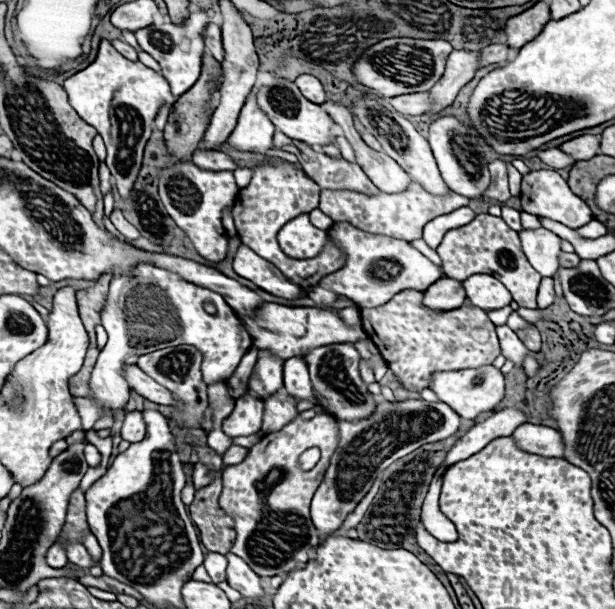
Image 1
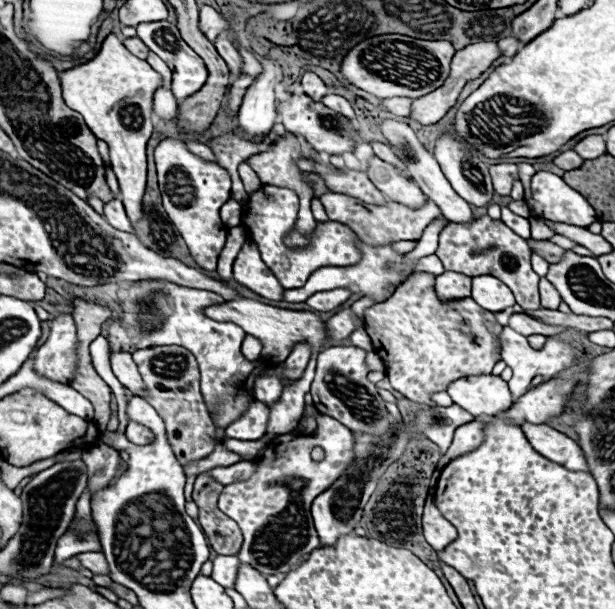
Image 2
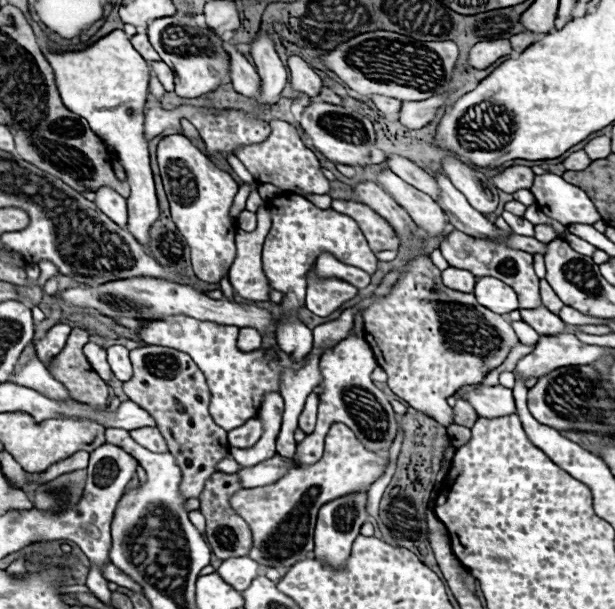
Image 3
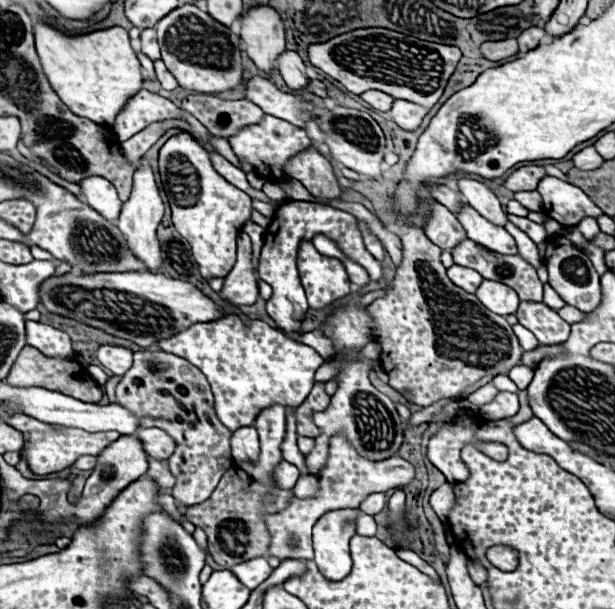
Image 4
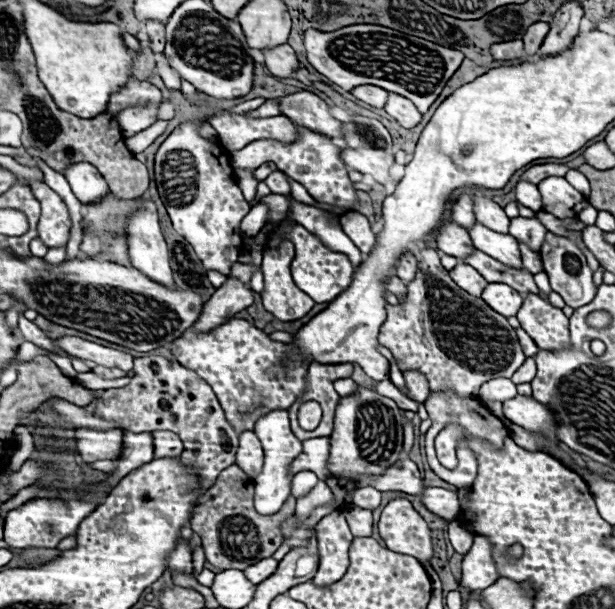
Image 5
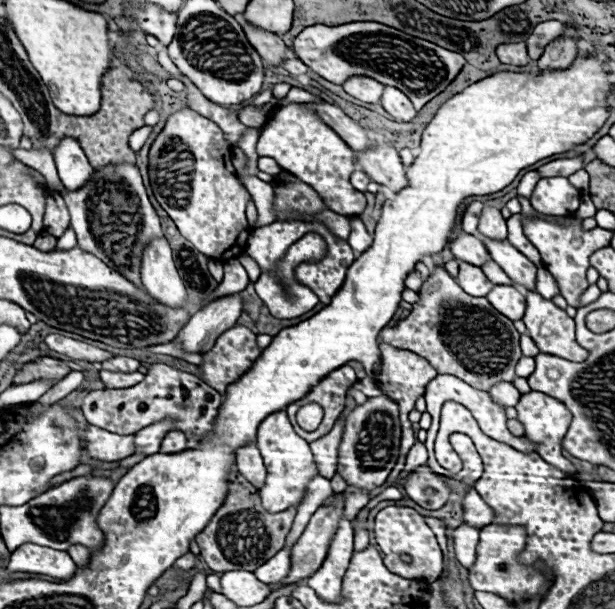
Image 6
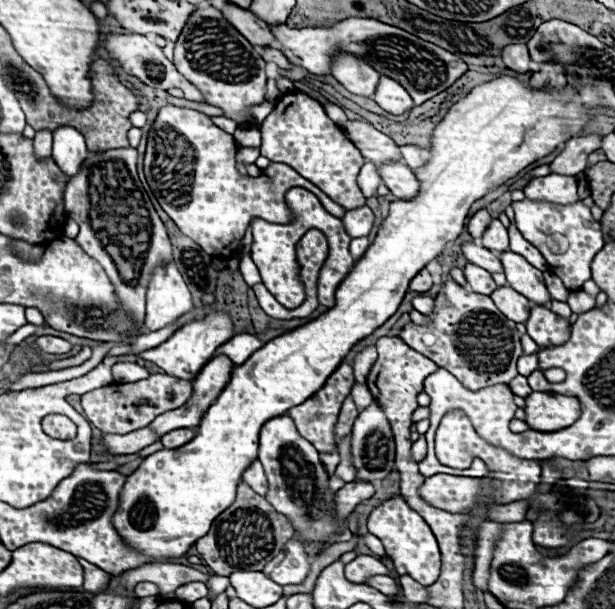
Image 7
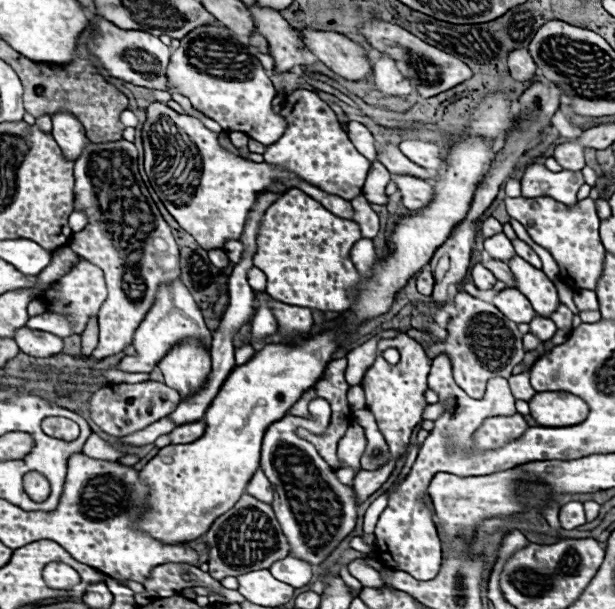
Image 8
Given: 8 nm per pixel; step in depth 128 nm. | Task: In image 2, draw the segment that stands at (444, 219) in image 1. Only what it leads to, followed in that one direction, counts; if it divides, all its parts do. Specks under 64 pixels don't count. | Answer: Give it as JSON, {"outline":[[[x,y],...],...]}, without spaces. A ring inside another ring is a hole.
{"outline":[[[436,218],[432,224],[428,224],[422,238],[418,240],[418,246],[406,256],[406,260],[410,260],[410,264],[414,264],[418,258],[434,254],[438,248],[438,234],[442,232],[442,228],[446,224],[448,224],[448,220],[444,220],[444,218]]]}

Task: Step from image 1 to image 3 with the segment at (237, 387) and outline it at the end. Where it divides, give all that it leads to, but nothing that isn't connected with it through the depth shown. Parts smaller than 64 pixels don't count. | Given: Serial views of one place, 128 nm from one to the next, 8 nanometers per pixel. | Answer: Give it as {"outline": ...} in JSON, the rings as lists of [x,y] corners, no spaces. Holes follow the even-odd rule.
{"outline":[[[242,328],[238,338],[238,348],[242,352],[254,352],[262,346],[262,336],[254,328]]]}

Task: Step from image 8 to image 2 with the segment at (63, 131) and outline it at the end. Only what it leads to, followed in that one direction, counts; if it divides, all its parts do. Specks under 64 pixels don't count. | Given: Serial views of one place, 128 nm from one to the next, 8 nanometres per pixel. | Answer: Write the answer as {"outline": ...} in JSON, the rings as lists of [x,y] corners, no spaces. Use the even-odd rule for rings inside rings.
{"outline":[[[110,200],[104,204],[104,214],[106,214],[106,220],[114,226],[114,228],[120,228],[122,232],[134,232],[134,228],[130,226],[130,220],[124,212],[124,206],[120,200]]]}

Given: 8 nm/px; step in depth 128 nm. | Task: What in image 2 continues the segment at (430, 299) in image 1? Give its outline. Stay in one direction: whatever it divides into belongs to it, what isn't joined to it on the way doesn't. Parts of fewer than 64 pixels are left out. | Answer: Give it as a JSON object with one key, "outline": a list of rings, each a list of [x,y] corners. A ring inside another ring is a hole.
{"outline":[[[446,270],[444,274],[436,276],[436,296],[444,302],[468,298],[470,296],[470,284],[472,284],[472,278]]]}

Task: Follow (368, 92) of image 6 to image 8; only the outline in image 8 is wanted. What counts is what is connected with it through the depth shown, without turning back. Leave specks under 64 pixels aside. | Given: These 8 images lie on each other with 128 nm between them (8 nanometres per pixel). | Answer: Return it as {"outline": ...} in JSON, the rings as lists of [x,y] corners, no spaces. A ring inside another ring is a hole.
{"outline":[[[302,30],[302,36],[308,50],[338,76],[352,82],[360,82],[370,76],[372,62],[368,52],[344,34]]]}

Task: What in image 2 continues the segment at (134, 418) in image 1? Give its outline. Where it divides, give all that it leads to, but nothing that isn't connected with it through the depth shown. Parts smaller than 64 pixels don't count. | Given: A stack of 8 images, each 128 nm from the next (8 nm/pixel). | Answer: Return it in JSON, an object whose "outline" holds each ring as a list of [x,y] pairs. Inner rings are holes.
{"outline":[[[128,422],[126,426],[126,438],[132,442],[132,444],[150,444],[152,442],[152,432],[148,428],[144,428],[142,424],[136,424],[136,422]]]}

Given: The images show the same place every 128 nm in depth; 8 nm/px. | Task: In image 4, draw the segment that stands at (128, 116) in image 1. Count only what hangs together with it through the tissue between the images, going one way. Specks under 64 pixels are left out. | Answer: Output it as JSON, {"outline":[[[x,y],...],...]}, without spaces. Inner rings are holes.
{"outline":[[[36,22],[34,36],[36,50],[50,86],[76,116],[86,116],[100,126],[112,128],[126,102],[142,90],[140,62],[124,28],[114,26],[84,36],[64,36],[56,28]],[[142,158],[138,162],[138,170],[134,174],[132,196],[122,206],[122,212],[120,212],[120,218],[118,218],[118,228],[126,236],[126,242],[128,242],[130,250],[148,266],[148,270],[158,270],[160,264],[162,264],[162,258],[160,258],[160,242],[156,238],[156,228],[162,222],[162,216],[164,216],[164,202],[162,202],[162,198],[158,194],[152,168],[150,168],[148,160]]]}

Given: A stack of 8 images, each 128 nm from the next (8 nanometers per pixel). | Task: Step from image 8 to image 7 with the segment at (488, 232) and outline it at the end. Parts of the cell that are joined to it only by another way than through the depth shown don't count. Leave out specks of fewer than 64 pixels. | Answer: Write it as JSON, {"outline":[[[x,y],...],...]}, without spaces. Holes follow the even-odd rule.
{"outline":[[[484,208],[478,210],[478,212],[470,218],[470,222],[468,222],[466,228],[468,228],[468,232],[472,234],[474,240],[478,240],[478,238],[484,234],[484,230],[486,230],[488,224],[490,224],[490,220],[492,220],[492,218],[490,218],[490,214],[488,214]]]}

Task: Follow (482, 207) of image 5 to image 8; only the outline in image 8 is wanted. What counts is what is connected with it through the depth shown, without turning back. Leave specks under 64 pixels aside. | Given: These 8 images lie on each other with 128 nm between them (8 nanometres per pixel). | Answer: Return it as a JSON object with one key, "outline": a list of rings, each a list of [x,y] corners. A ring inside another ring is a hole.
{"outline":[[[504,232],[486,238],[486,240],[484,240],[484,250],[486,250],[492,258],[496,258],[496,260],[504,260],[504,262],[510,260],[510,258],[514,256],[512,242],[506,238]]]}

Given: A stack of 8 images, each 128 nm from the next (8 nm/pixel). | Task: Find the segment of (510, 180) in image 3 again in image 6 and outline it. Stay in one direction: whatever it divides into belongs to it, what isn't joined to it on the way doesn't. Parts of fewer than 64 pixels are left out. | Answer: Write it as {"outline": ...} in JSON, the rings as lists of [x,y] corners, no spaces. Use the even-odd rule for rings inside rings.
{"outline":[[[578,156],[578,158],[562,158],[562,160],[554,160],[554,162],[548,162],[548,164],[540,166],[538,174],[540,174],[540,178],[570,176],[580,168],[582,168],[582,156]]]}

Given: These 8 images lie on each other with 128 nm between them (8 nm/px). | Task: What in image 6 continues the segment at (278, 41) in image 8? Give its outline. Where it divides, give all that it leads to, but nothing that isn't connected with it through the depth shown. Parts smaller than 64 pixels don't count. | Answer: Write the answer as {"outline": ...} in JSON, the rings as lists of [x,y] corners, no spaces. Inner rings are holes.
{"outline":[[[376,22],[308,26],[294,38],[294,52],[310,70],[334,84],[342,86],[352,76],[368,76],[384,86],[400,88],[414,102],[416,110],[438,96],[466,64],[464,56],[456,52]]]}

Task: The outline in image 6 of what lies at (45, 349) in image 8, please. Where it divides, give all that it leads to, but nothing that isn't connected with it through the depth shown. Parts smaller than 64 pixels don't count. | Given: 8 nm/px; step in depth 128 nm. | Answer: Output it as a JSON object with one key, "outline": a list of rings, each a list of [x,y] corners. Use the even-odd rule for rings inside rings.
{"outline":[[[50,334],[46,336],[46,344],[50,350],[58,352],[58,354],[64,354],[68,356],[70,360],[84,360],[84,362],[106,362],[110,360],[114,354],[102,350],[102,348],[96,348],[96,346],[90,346],[86,342],[80,342],[80,340],[72,340],[72,338],[66,338],[66,336],[58,336],[58,334]]]}

